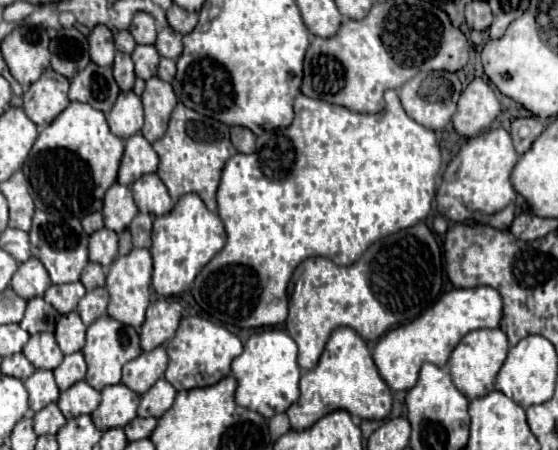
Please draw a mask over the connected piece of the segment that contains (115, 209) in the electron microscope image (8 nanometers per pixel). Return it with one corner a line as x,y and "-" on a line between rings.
114,182
106,190
106,196
104,196
104,208
102,208
104,226
120,234
130,226
136,212
138,212
138,208
136,208
136,204
132,200
130,188

